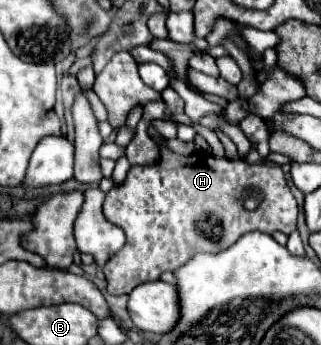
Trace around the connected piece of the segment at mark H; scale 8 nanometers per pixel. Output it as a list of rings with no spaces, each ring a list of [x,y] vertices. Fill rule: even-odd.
[[[160,145],[160,161],[156,165],[130,167],[126,179],[106,193],[104,215],[110,223],[120,225],[126,233],[126,245],[104,265],[108,293],[128,295],[132,287],[146,281],[156,281],[164,271],[174,271],[200,251],[220,251],[230,247],[248,231],[262,231],[268,235],[280,231],[290,235],[296,229],[298,204],[286,185],[280,165],[276,163],[246,165],[244,161],[216,159],[204,151],[196,151],[189,156],[176,155]],[[248,189],[254,189],[262,195],[262,201],[254,211],[246,211],[242,207]]]

